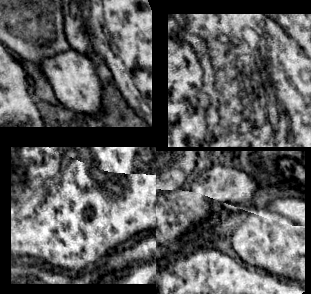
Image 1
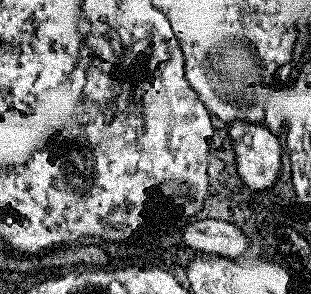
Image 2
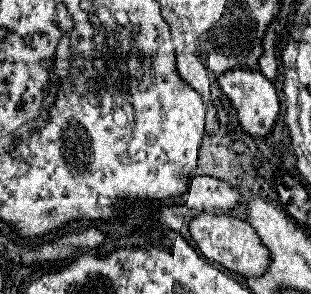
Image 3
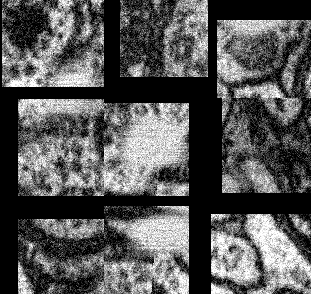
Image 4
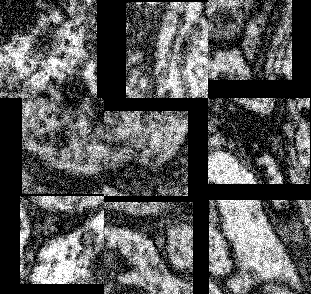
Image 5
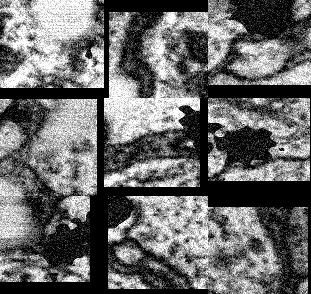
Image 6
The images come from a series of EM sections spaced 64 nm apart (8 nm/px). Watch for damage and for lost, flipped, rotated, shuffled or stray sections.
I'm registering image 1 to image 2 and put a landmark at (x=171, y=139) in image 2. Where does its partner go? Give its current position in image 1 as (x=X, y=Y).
(x=308, y=121)

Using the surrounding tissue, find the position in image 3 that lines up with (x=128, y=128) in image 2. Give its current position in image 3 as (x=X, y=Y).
(x=124, y=118)

